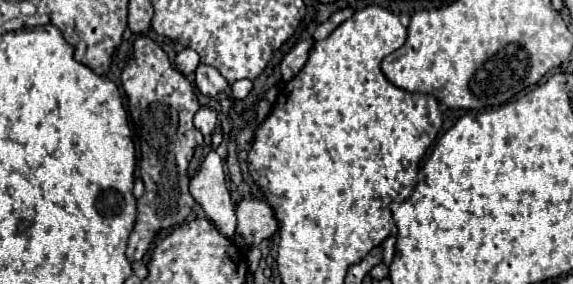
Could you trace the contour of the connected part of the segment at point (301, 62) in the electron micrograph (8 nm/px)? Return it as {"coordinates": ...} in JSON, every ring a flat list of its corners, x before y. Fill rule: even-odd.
{"coordinates":[[301,40,281,60,281,76,285,82,289,82,305,66,309,58,309,46,311,46,311,40]]}

